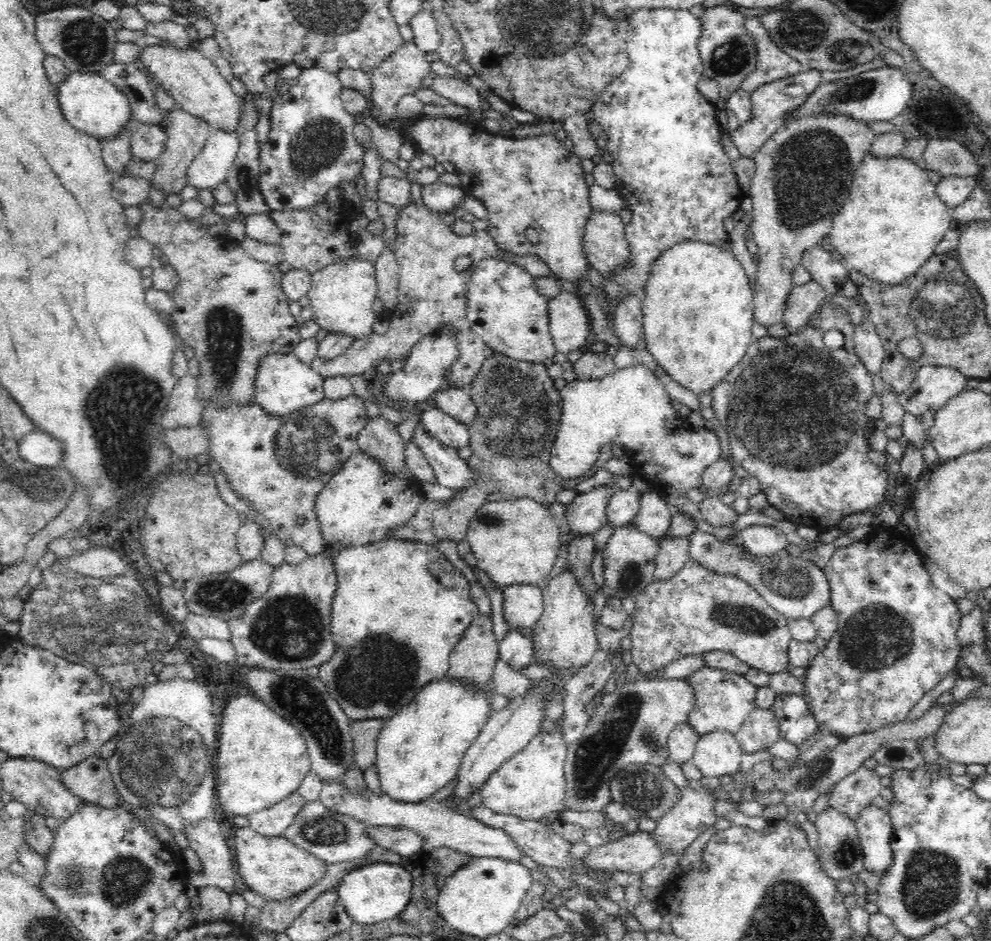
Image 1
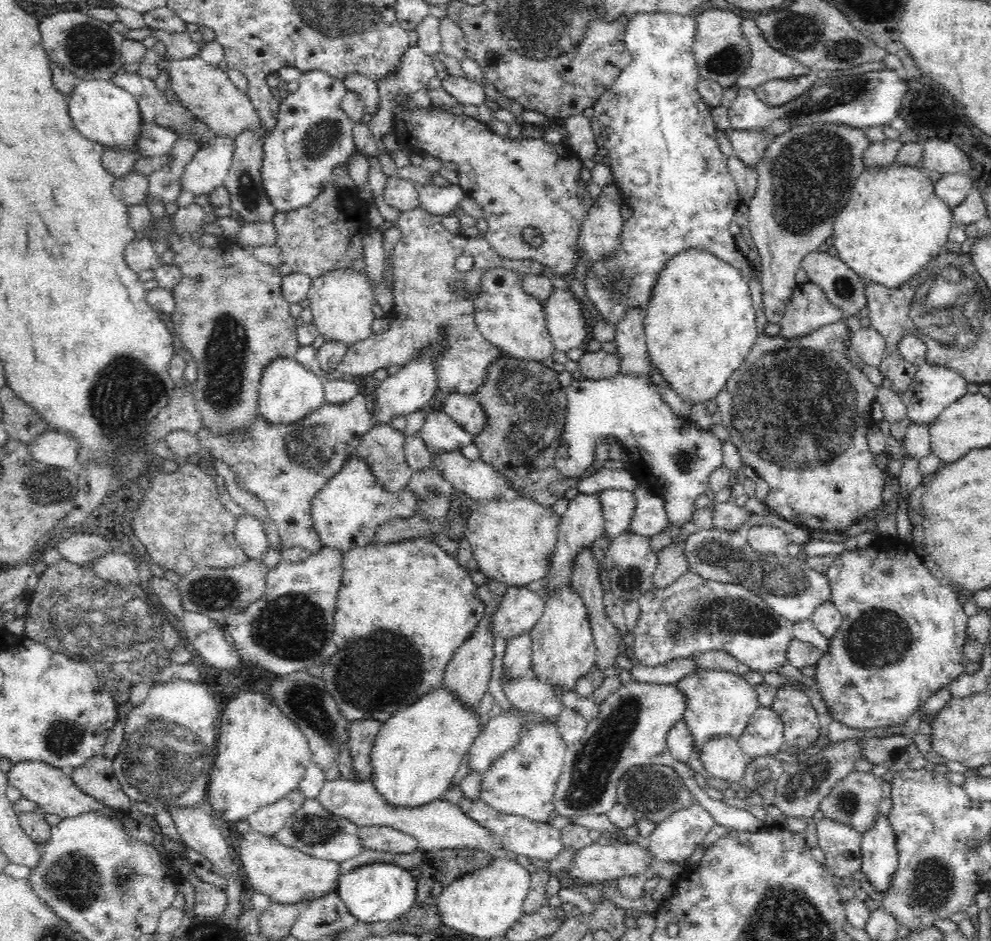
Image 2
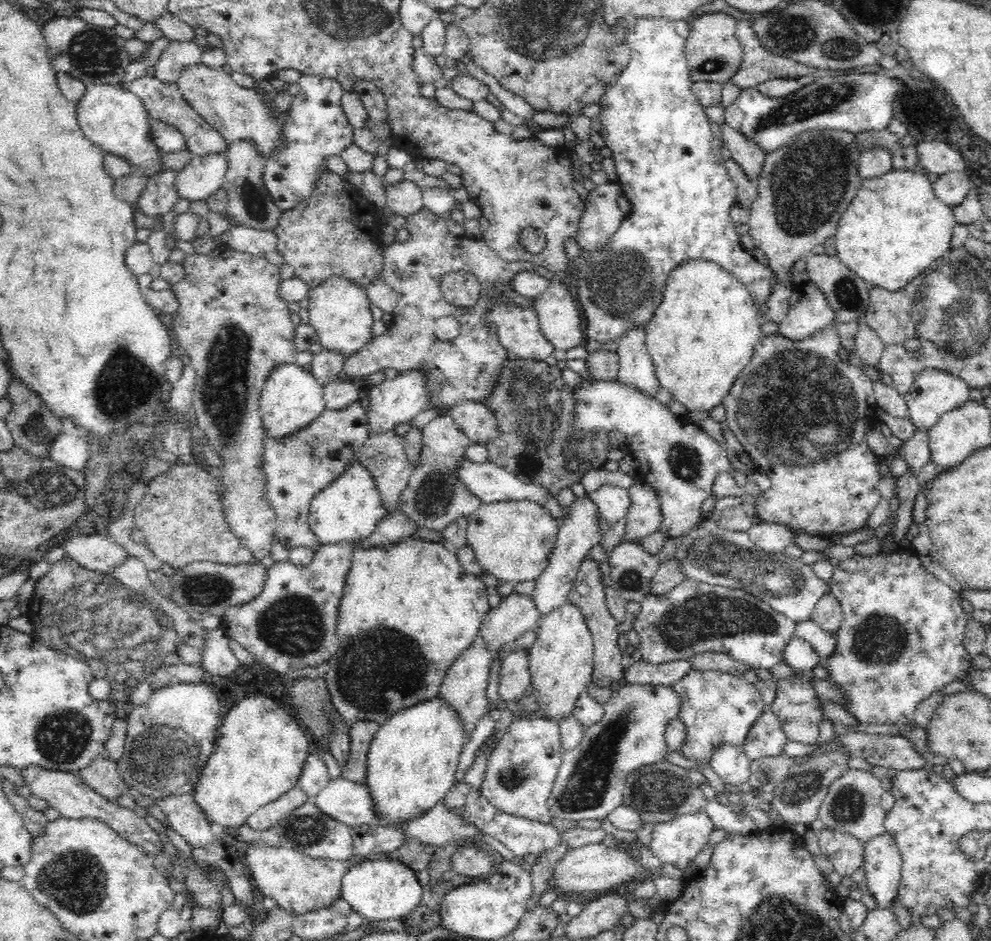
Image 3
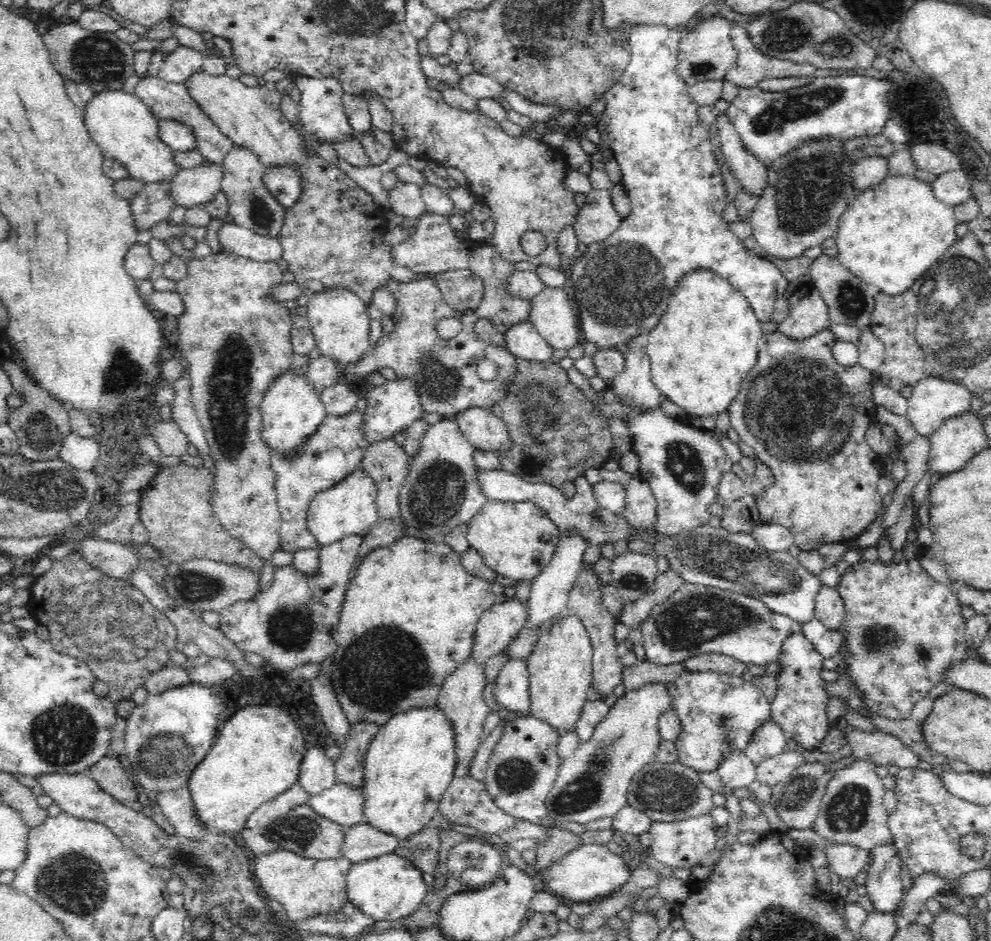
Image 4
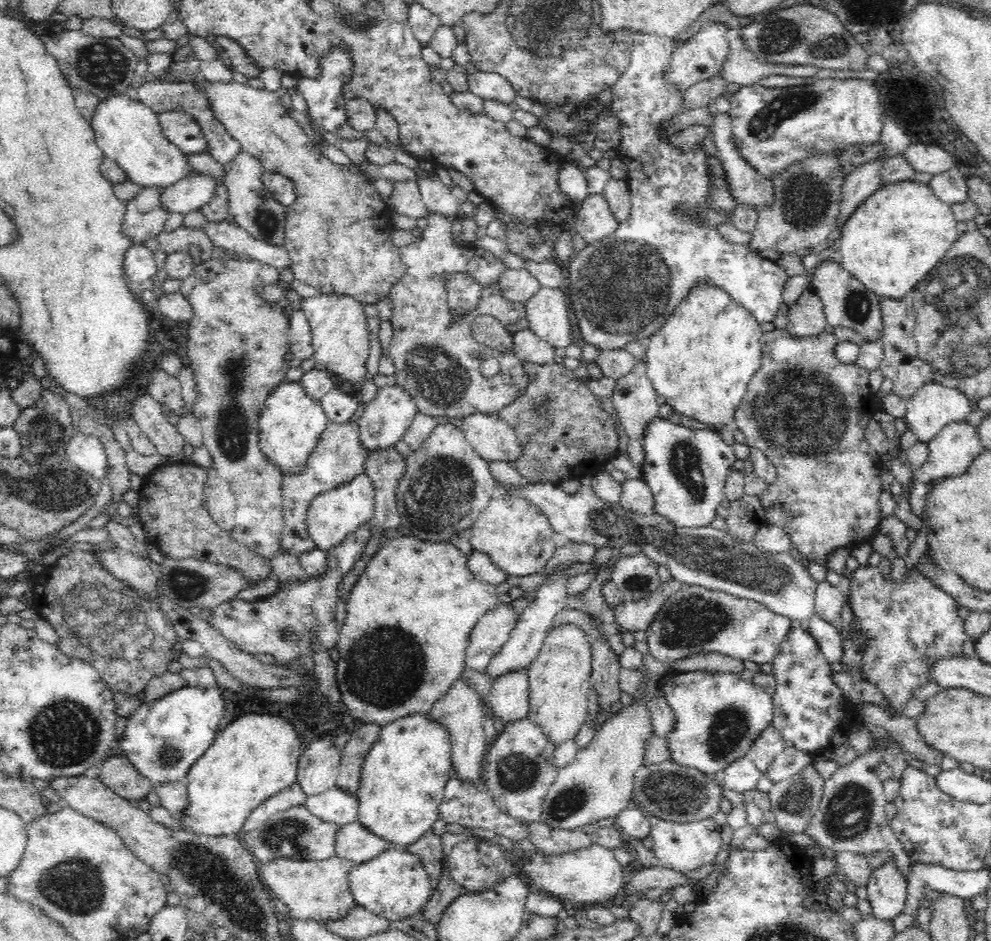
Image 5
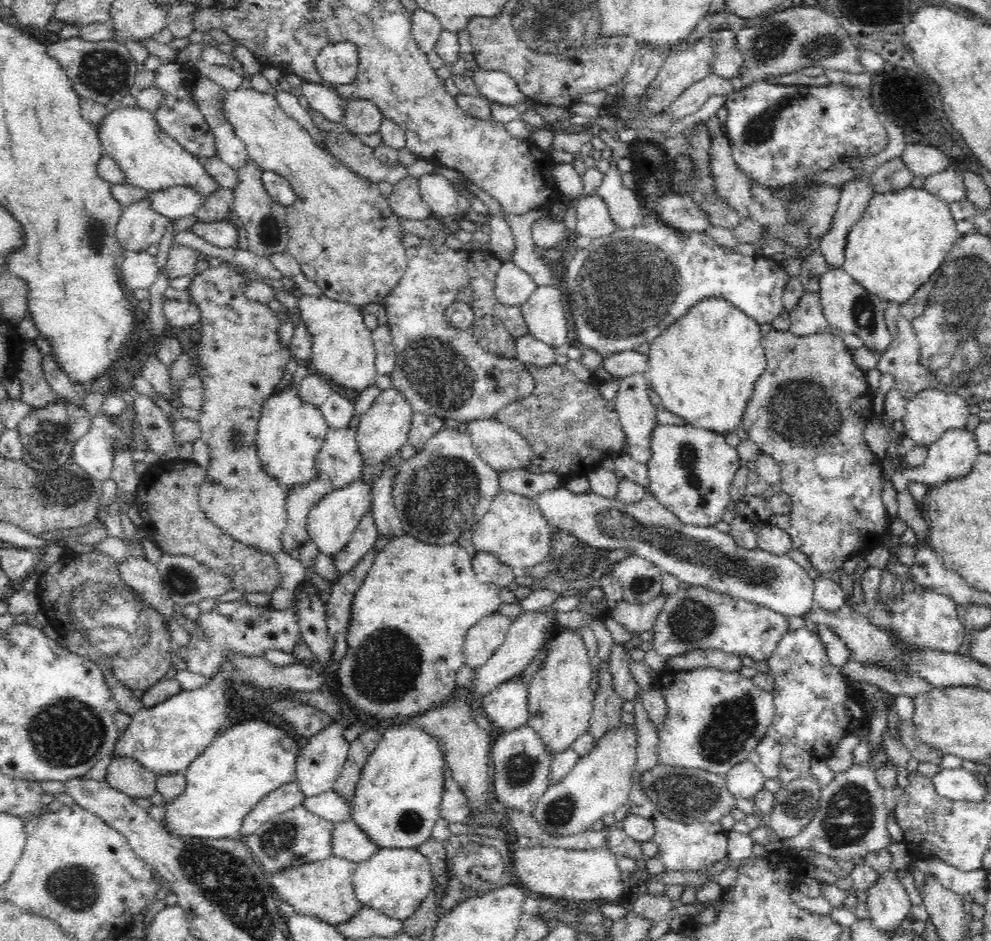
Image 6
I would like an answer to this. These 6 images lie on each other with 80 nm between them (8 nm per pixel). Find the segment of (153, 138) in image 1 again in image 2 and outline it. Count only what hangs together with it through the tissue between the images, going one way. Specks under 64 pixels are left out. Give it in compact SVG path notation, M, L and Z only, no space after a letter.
M156 122L145 123L140 134L139 150L142 157L171 154L177 146L179 134L174 129Z

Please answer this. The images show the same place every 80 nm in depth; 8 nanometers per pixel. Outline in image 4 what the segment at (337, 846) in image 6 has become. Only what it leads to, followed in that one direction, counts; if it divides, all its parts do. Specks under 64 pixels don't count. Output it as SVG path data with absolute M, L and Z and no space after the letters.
M358 823L345 828L342 836L341 856L359 863L394 853L399 840L383 834L368 823Z

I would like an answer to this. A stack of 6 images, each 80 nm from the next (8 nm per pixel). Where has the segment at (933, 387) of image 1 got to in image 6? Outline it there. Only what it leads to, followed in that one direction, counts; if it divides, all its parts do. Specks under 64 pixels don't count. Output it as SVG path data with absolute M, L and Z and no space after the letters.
M926 388L912 399L907 399L906 414L903 418L906 427L905 435L910 437L917 445L929 447L940 439L947 431L960 431L967 429L969 404L957 394L946 394L941 390Z

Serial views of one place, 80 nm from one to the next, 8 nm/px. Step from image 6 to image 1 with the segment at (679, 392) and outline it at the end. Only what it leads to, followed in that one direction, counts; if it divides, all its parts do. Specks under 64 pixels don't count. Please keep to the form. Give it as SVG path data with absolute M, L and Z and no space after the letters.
M703 242L677 244L654 263L645 289L642 312L647 351L670 378L688 392L696 396L712 392L742 360L754 341L753 296L754 291L751 289L749 278L730 250Z

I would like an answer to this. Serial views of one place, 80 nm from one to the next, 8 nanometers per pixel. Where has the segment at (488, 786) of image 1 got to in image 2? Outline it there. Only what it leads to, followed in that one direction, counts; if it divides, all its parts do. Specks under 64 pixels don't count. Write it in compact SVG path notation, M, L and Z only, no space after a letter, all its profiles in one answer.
M555 720L526 723L517 743L504 749L482 773L480 798L498 812L551 822L555 818L551 800L566 751L567 744L562 740Z

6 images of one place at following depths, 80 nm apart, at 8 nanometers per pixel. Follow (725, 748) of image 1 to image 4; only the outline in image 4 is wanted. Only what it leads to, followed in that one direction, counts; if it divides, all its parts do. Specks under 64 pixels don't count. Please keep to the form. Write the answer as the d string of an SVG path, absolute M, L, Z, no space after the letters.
M744 751L728 754L717 772L729 789L748 788L757 780L757 765L745 755Z

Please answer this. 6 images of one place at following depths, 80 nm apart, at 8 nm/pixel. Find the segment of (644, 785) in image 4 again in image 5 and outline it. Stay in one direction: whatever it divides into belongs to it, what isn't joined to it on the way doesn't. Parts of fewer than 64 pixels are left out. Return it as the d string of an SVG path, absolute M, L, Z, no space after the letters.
M671 761L644 765L635 775L632 799L642 803L650 813L678 823L698 822L713 818L720 811L720 802L726 798L722 786L697 769L682 767Z

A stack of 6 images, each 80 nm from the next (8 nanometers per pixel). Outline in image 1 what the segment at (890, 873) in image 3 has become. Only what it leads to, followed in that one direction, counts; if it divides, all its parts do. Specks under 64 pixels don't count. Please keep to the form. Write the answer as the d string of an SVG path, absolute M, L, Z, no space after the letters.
M874 805L866 808L856 822L856 828L863 850L865 870L876 876L886 875L894 864L892 821L888 810Z

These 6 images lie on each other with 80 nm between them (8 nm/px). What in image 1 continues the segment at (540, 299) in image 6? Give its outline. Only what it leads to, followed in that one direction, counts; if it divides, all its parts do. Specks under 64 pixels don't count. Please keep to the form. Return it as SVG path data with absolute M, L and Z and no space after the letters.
M562 291L547 303L551 337L557 352L567 355L582 349L591 329L584 302L572 292Z

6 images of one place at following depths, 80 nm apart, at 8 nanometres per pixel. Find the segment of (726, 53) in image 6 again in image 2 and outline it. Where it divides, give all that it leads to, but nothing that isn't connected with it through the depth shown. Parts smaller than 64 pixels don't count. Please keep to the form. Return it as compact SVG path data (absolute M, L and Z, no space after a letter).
M742 18L740 30L748 43L750 60L744 74L736 79L739 88L755 89L769 80L804 76L814 69L774 50L763 39L754 18Z

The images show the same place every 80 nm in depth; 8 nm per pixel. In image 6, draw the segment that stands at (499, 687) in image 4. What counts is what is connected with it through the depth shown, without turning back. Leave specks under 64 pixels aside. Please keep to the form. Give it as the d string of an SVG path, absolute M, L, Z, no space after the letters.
M519 678L508 680L482 700L484 714L490 720L495 736L528 725L528 687L519 682Z

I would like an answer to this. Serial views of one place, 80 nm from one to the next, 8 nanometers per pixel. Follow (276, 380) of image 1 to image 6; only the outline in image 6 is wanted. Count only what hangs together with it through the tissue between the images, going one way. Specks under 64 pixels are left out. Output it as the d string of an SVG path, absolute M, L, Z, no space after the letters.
M286 386L283 390L276 391L263 404L261 418L257 428L257 455L263 471L275 480L284 491L290 492L292 488L310 484L318 476L318 454L324 447L324 440L329 429L325 418L321 415L318 406L304 404L298 398L298 387Z

